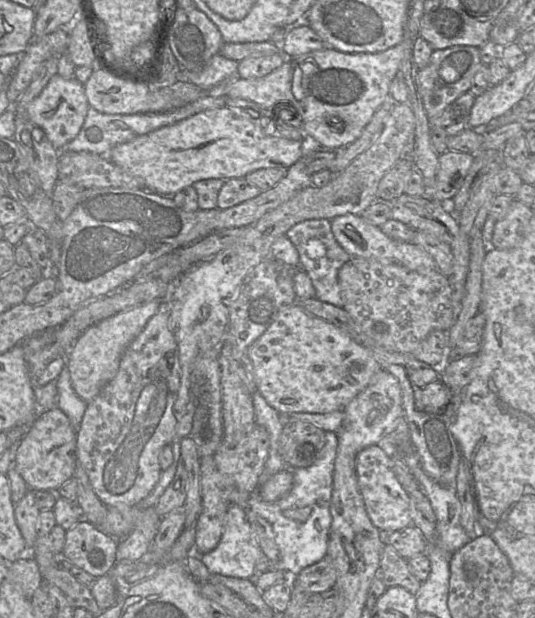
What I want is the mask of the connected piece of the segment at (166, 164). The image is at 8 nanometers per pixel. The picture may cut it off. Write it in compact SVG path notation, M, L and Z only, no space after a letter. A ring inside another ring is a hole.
M238 107L207 110L176 124L162 127L149 134L112 148L106 157L137 179L141 179L149 191L173 196L194 183L205 179L245 178L255 170L264 168L288 169L303 157L302 142L288 140L275 134L266 134L254 119Z

